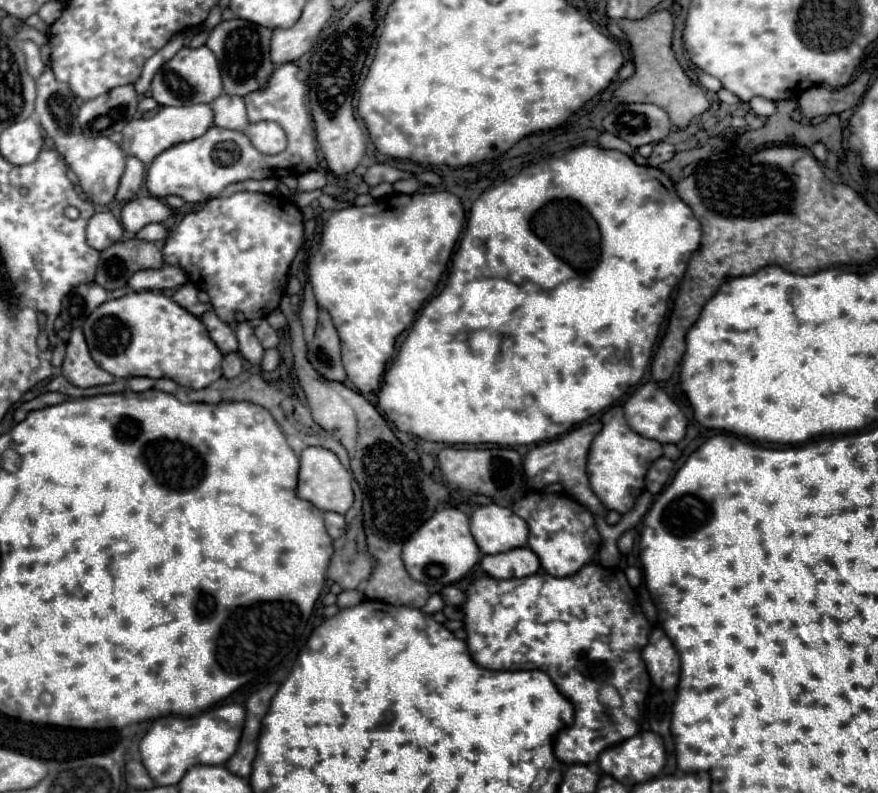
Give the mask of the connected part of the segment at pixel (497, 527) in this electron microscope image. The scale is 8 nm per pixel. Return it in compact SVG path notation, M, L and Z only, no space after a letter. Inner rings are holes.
M488 503L478 507L470 517L472 535L484 555L504 553L516 547L526 547L528 525L512 509Z

